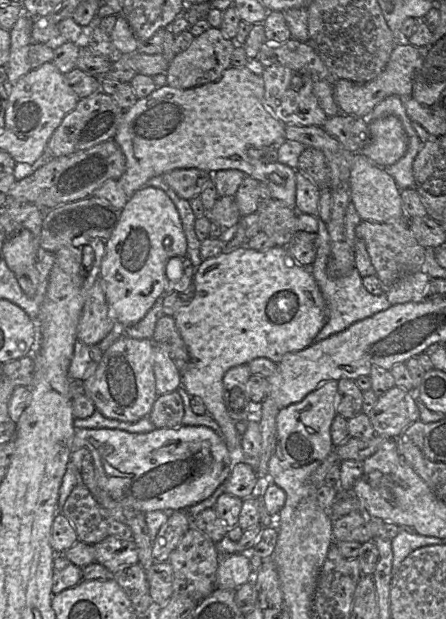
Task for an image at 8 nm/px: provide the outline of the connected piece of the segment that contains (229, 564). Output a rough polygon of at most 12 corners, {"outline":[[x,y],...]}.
{"outline":[[219,556],[215,588],[236,590],[248,582],[249,557]]}

